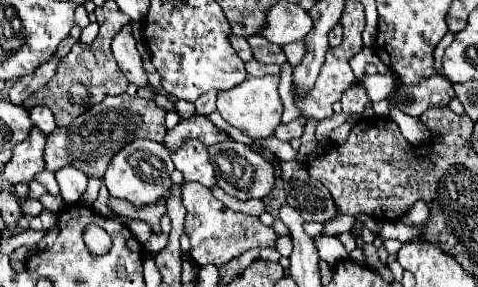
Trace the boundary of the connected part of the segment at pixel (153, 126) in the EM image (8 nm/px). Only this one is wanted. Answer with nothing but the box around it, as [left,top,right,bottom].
[44,96,166,178]

